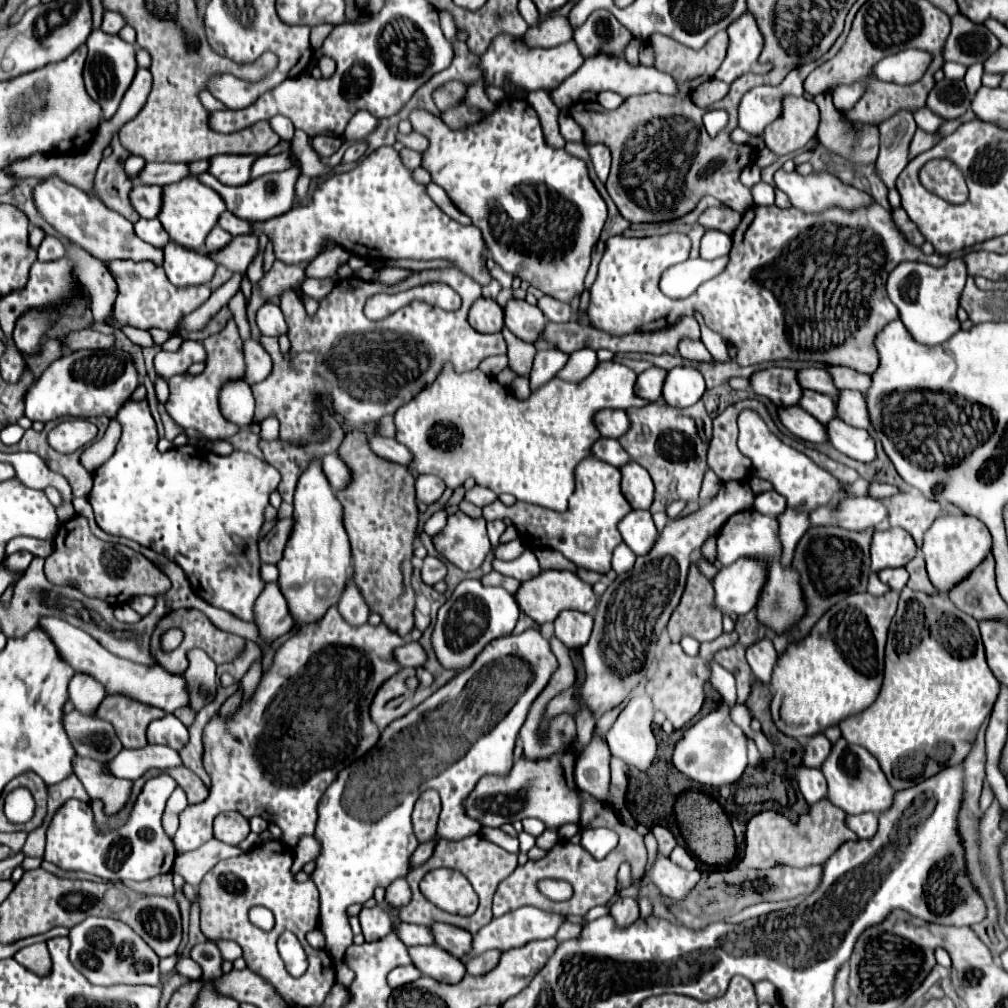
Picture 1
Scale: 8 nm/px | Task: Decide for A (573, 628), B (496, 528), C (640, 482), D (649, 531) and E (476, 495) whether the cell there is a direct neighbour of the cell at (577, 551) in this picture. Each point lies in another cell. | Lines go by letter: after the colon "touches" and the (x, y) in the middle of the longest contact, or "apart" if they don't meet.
A: apart
B: touches (494, 519)
C: touches (622, 492)
D: touches (619, 523)
E: touches (490, 503)

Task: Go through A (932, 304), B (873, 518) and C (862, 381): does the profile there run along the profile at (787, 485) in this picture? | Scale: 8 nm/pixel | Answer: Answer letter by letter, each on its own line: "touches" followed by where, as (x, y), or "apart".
A: apart
B: touches (818, 507)
C: apart

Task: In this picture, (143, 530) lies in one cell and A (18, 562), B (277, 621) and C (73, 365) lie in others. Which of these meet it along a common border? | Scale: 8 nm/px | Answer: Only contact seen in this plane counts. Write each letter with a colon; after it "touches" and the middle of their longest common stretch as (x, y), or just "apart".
A: apart
B: touches (255, 601)
C: touches (120, 407)

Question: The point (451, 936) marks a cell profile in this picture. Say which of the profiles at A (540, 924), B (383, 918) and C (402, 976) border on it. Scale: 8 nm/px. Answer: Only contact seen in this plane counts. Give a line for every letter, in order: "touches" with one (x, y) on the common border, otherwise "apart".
A: touches (472, 943)
B: apart
C: apart

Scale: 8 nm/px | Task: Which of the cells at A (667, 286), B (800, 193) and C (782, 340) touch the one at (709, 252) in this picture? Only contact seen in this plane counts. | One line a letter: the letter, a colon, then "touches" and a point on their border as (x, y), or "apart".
A: touches (712, 259)
B: apart
C: touches (731, 245)

